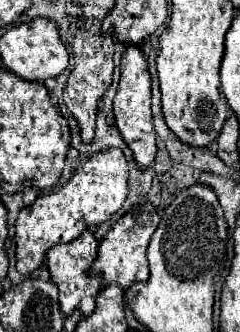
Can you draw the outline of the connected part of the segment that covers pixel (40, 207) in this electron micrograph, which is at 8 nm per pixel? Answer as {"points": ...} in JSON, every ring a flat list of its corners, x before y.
{"points":[[120,148,92,154,78,164,72,178,50,194,40,194,32,206,24,206,16,220,16,268,28,276,42,266,48,248,78,238,88,226,106,222,120,210,128,194,128,162]]}

